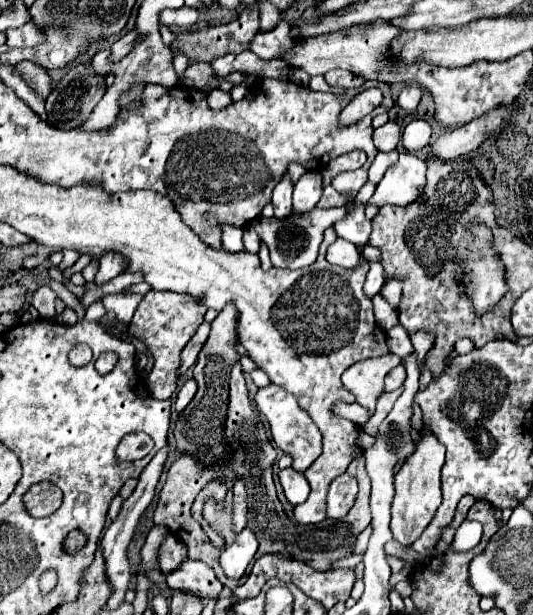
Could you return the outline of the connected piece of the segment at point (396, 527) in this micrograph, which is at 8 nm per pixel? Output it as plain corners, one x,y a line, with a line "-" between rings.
423,429
415,453
403,463
399,473
395,475
395,497
391,503
391,533
393,539
401,545
411,545
431,523
441,505
441,467
445,461
445,449
437,441
437,437

